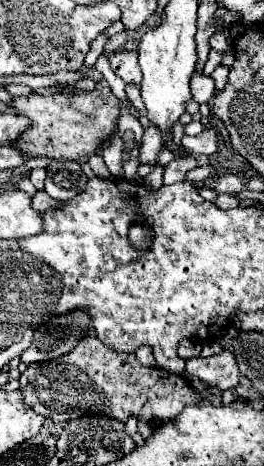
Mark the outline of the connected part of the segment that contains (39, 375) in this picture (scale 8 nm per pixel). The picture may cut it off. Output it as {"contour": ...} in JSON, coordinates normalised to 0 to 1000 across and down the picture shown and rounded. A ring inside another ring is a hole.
{"contour":[[[318,723],[258,762],[106,783],[76,805],[76,843],[91,869],[121,869],[136,886],[205,908],[250,908],[288,895],[326,895],[333,886],[394,886],[470,908],[508,891],[576,921],[667,899],[705,869],[765,861],[833,869],[833,848],[742,839],[697,809],[659,800],[614,809],[606,792],[538,788],[508,758],[439,758],[371,723]]]}

